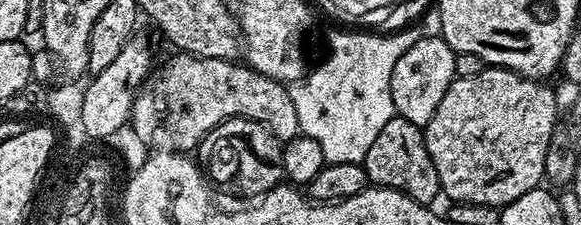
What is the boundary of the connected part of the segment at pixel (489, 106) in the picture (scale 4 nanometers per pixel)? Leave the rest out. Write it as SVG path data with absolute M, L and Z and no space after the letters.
M486 66L485 70L475 73L475 77L457 77L453 80L447 93L444 93L439 107L435 109L434 116L428 124L423 127L425 133L425 144L427 153L435 165L435 173L439 173L439 185L441 195L444 198L453 200L457 205L472 205L474 207L492 207L500 209L506 207L511 201L523 197L523 193L534 191L535 188L544 180L544 158L547 154L548 142L551 141L553 128L558 126L557 119L557 95L549 88L550 84L545 81L528 79L525 75L520 75L518 71L509 71L506 67Z

